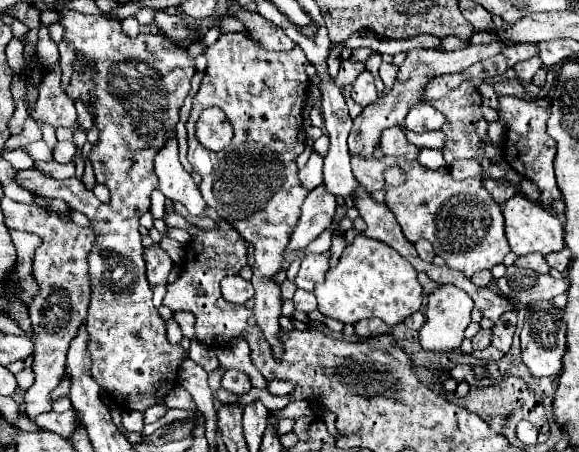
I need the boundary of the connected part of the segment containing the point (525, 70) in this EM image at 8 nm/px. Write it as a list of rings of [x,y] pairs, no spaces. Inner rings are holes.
[[[534,55],[534,57],[526,59],[526,61],[518,61],[518,63],[514,65],[516,73],[518,73],[520,79],[524,79],[524,81],[532,81],[534,73],[536,73],[540,67],[542,67],[542,61],[540,61],[538,55]]]

